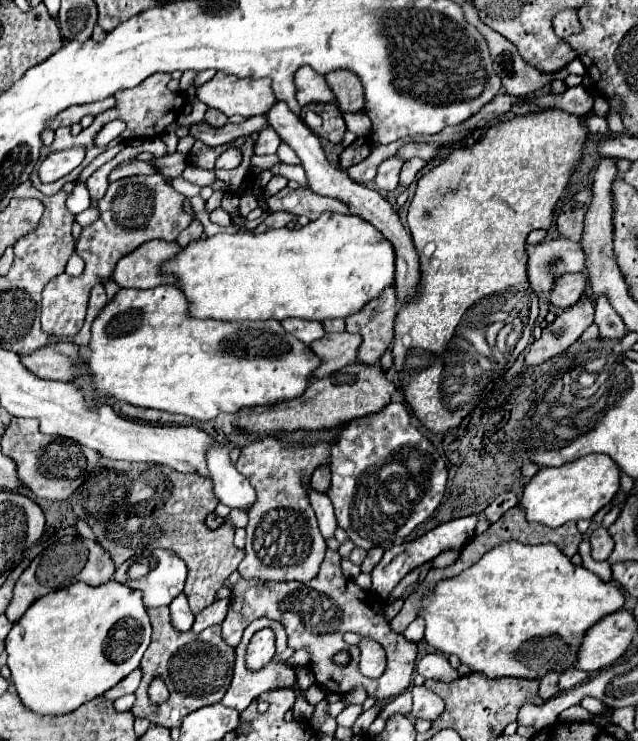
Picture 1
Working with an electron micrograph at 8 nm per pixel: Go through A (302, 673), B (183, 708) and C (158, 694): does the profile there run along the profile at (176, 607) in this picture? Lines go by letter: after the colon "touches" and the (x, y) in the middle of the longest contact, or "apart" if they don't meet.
A: apart
B: touches (172, 625)
C: apart

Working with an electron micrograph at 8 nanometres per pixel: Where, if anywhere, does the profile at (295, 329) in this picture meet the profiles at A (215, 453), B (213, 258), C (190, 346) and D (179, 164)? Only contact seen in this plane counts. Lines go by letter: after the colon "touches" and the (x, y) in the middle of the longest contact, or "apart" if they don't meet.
A: apart
B: touches (302, 318)
C: touches (293, 336)
D: apart

